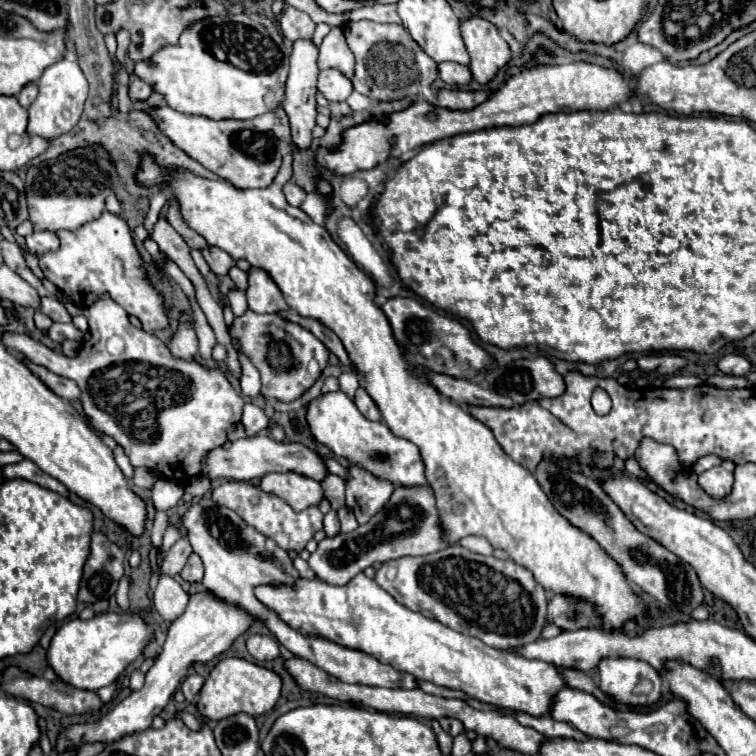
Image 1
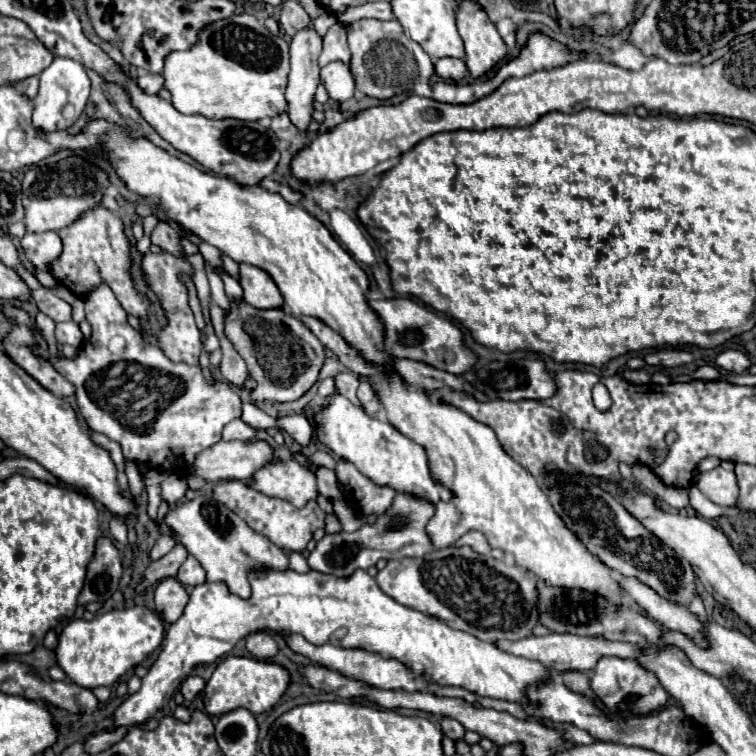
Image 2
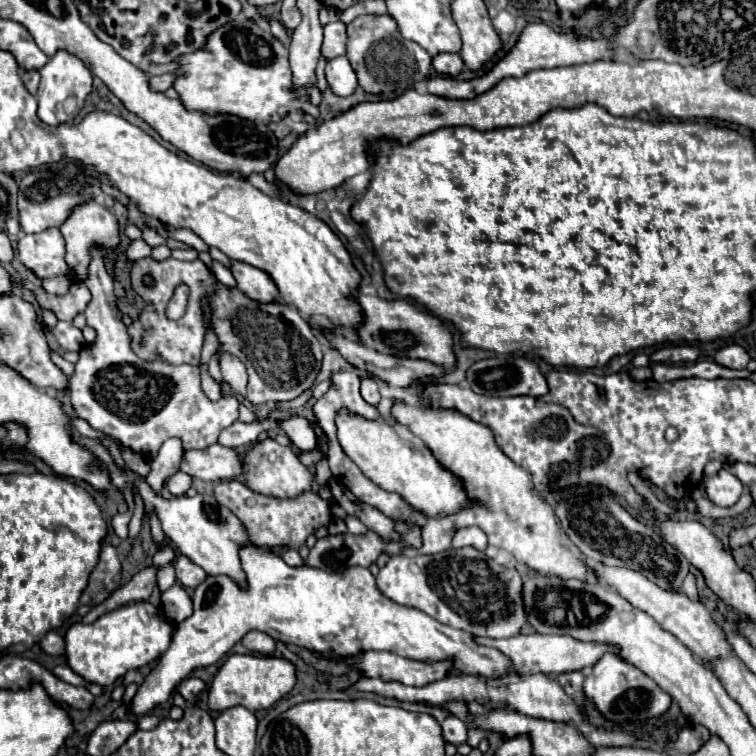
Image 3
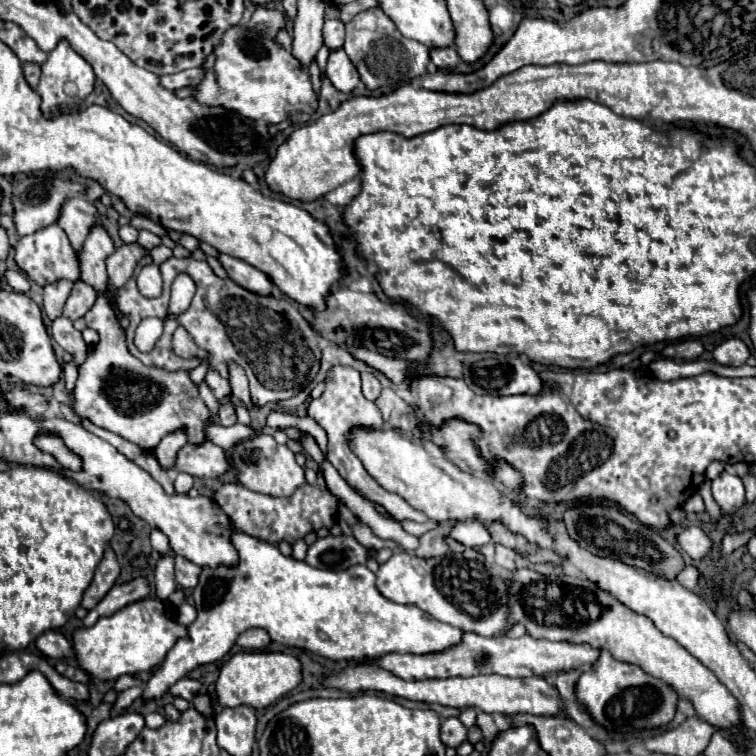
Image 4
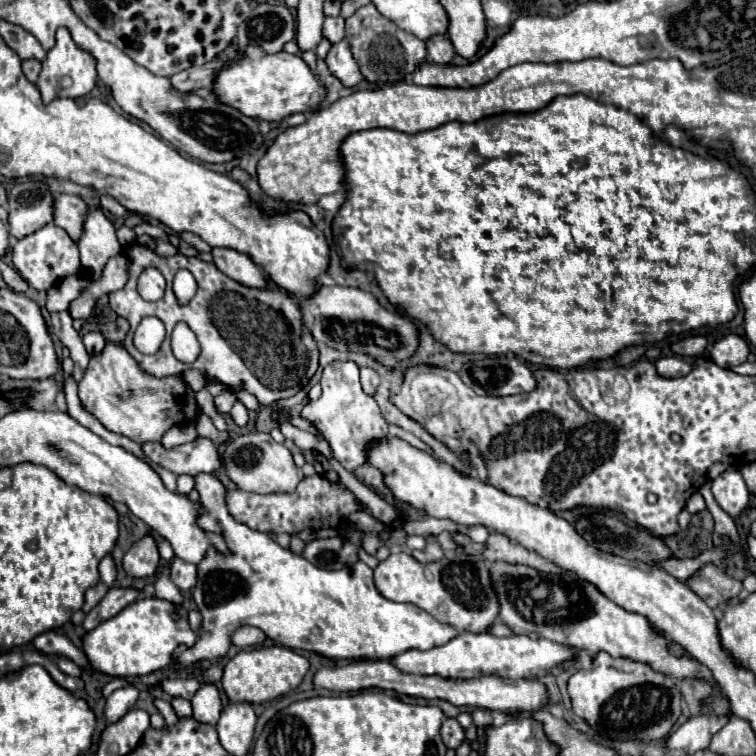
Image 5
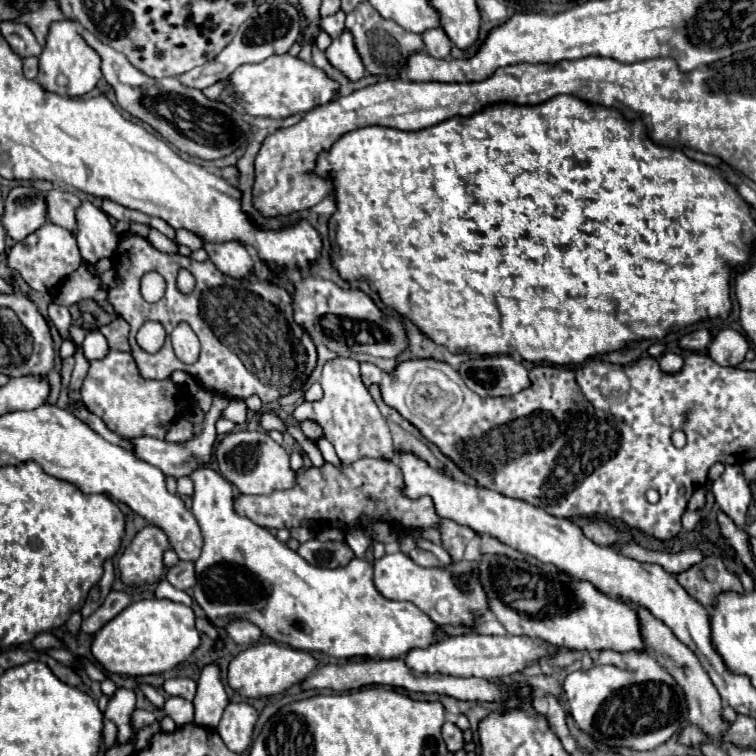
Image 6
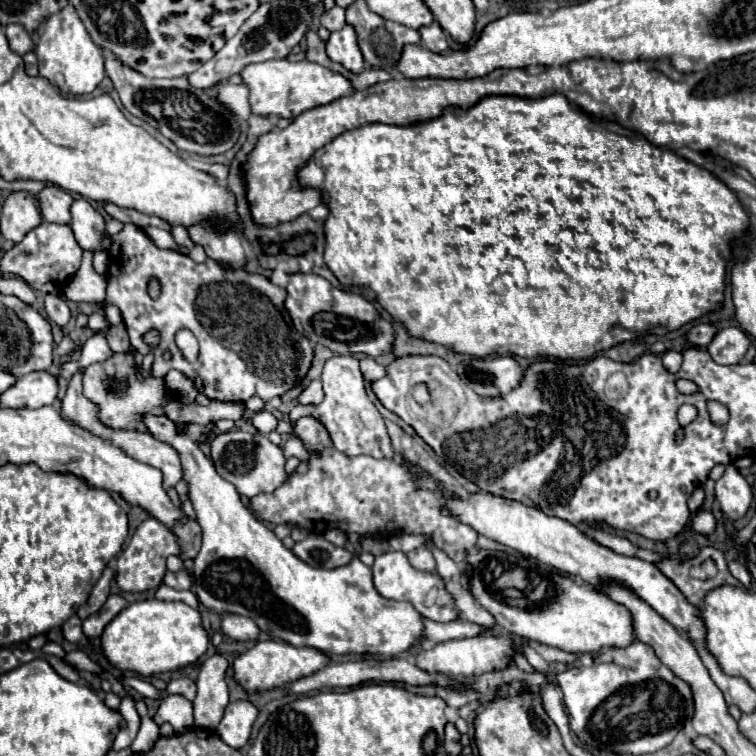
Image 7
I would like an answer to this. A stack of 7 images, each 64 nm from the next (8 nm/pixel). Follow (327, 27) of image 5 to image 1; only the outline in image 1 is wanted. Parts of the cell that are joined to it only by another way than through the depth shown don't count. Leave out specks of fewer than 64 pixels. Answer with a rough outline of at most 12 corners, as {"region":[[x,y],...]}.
{"region":[[340,28],[320,44],[318,68],[354,76],[354,56]]}

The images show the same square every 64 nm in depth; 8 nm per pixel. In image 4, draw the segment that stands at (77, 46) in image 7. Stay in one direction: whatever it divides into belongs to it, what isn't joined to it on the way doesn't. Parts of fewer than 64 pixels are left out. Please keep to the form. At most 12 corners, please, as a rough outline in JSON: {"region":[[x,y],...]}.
{"region":[[62,40],[42,64],[46,118],[76,112],[94,70]]}

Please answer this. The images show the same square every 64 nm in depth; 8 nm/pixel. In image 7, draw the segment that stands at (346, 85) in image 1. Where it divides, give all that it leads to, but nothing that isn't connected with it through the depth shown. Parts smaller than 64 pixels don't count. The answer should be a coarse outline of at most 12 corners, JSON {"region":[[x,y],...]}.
{"region":[[352,26],[332,32],[326,54],[360,74],[364,58]]}

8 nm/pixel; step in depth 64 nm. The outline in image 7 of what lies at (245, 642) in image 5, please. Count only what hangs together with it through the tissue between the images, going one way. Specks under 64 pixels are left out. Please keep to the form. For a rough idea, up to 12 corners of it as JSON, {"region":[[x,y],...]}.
{"region":[[222,614],[222,632],[240,642],[256,640],[258,626],[238,614]]}

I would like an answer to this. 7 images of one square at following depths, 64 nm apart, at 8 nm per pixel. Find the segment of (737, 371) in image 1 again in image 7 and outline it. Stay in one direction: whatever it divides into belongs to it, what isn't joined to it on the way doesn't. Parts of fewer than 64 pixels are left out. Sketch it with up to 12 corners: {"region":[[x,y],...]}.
{"region":[[722,328],[708,346],[716,364],[738,364],[750,346],[740,328]]}

